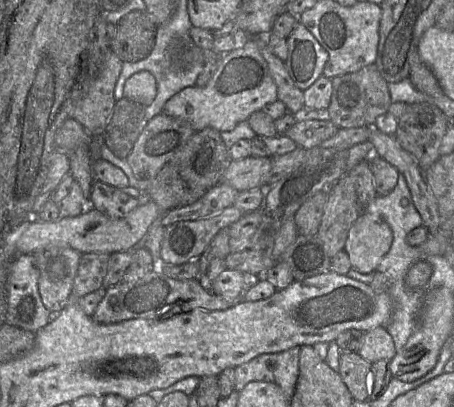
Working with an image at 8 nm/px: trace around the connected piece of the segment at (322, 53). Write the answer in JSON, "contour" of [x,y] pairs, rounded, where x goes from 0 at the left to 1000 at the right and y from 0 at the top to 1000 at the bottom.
{"contour":[[[659,52],[632,91],[632,113],[628,167],[648,206],[670,224],[711,184],[722,130]]]}

